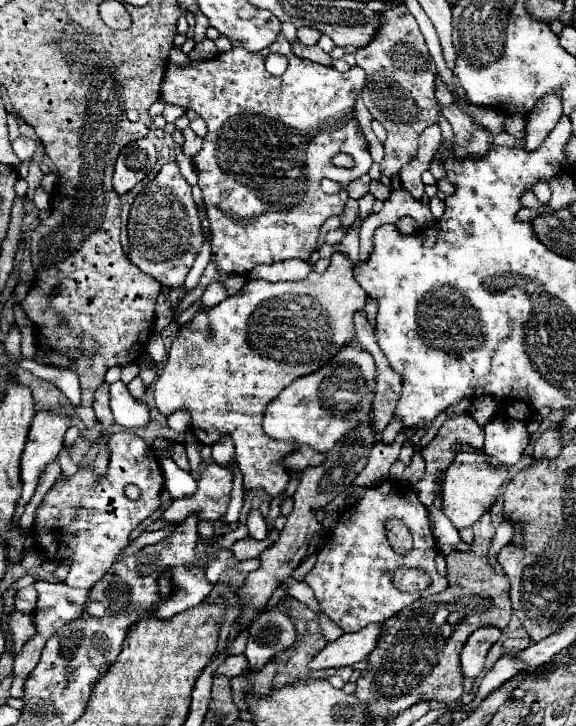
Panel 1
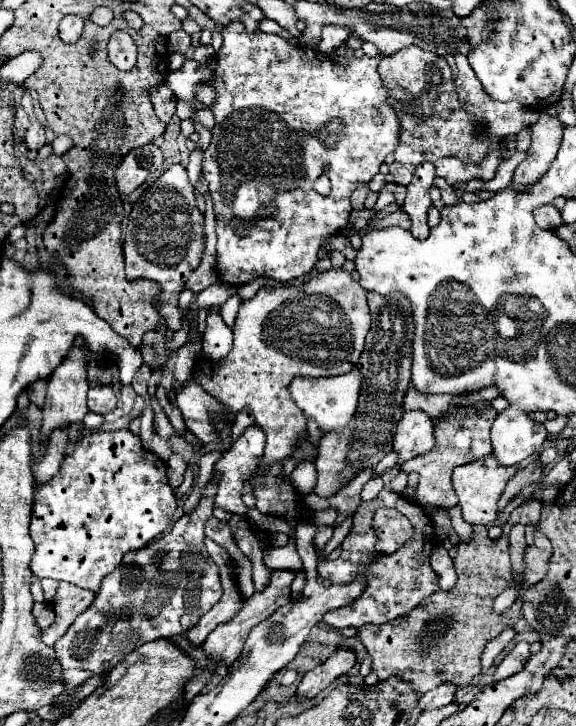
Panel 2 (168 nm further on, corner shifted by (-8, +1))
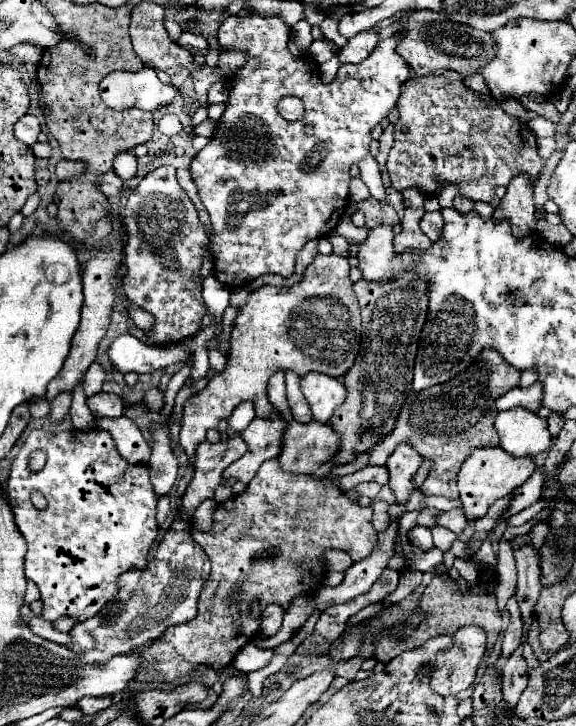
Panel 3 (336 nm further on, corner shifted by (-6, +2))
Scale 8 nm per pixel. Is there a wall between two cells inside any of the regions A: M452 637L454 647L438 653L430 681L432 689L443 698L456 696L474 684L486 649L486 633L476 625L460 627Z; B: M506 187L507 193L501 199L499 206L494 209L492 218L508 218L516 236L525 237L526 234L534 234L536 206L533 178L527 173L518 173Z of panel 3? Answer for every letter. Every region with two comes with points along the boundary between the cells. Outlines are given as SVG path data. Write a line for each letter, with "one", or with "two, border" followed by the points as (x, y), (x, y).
A: one
B: one

